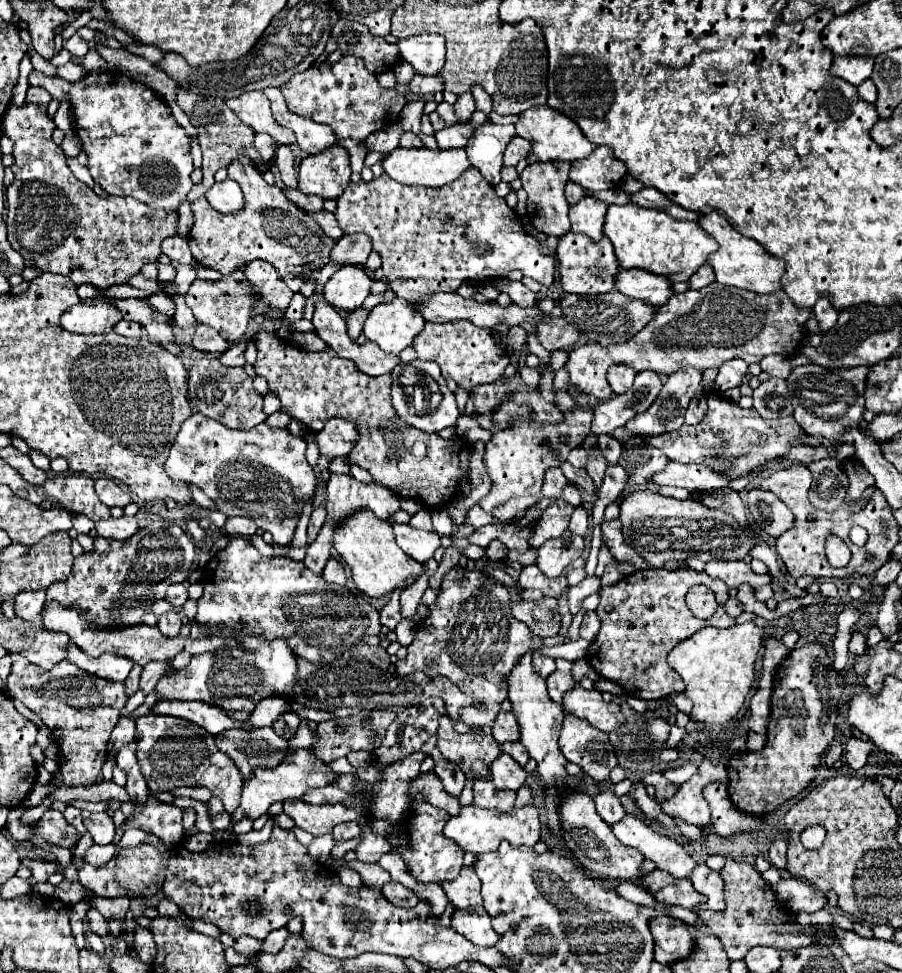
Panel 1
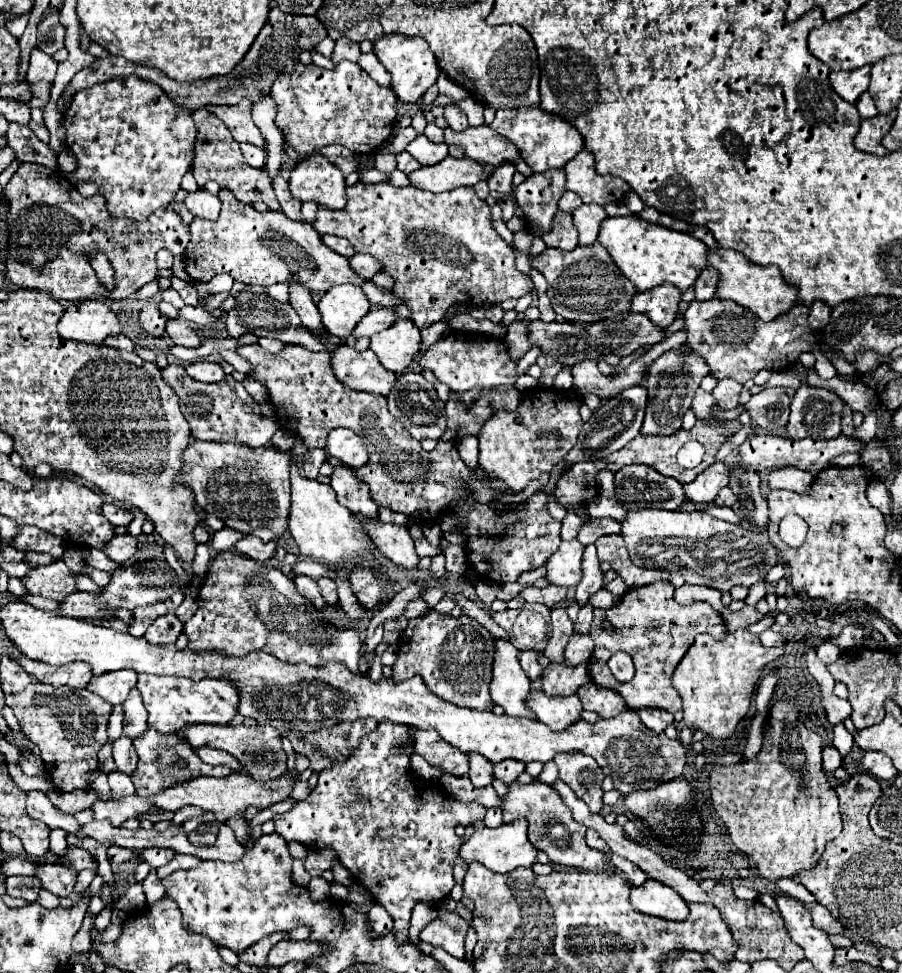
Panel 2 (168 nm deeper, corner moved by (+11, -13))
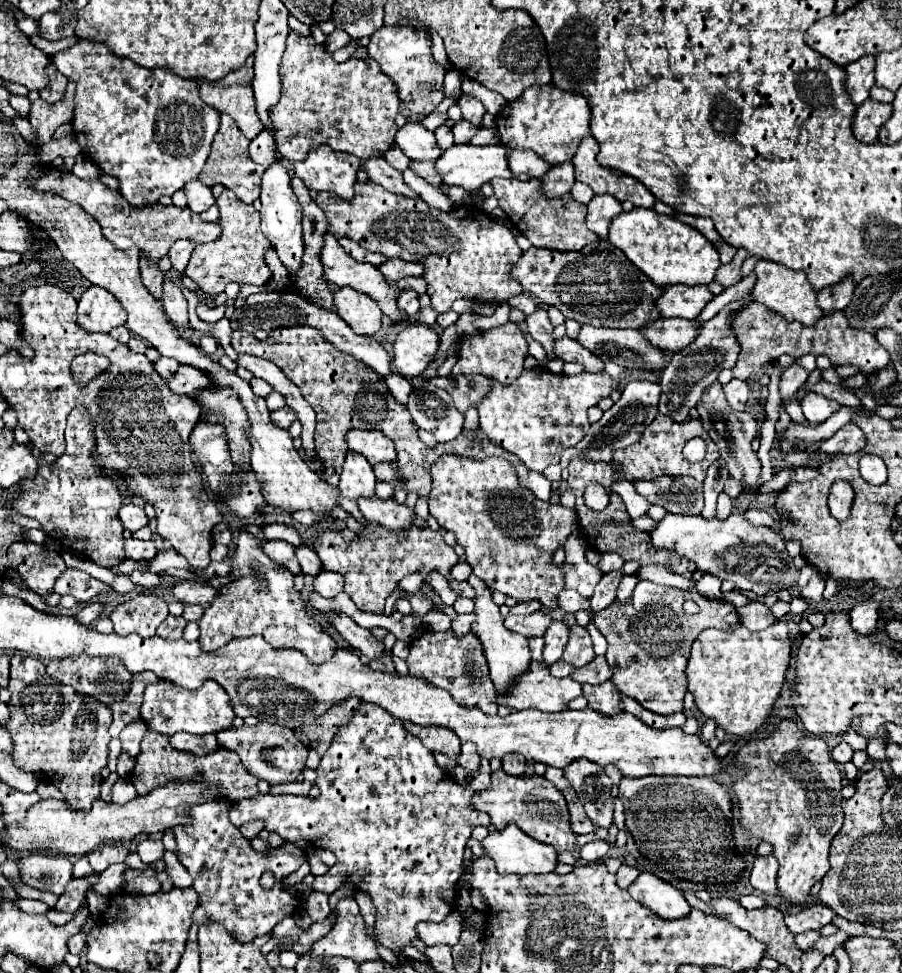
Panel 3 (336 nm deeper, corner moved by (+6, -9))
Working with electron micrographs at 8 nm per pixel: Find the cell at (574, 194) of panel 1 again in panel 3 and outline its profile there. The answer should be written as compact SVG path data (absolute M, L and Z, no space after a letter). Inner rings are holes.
M576 182L576 184L572 186L572 196L574 196L574 200L578 200L578 202L582 202L582 204L588 204L588 202L594 198L594 192L590 190L588 184Z

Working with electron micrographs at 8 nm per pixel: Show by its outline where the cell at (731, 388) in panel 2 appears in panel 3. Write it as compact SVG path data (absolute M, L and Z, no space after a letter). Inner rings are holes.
M732 380L724 386L724 394L726 394L726 400L728 404L734 408L734 410L746 410L746 404L748 404L748 384L744 380Z

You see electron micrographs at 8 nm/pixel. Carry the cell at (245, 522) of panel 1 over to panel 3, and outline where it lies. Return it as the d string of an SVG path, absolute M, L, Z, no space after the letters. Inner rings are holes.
M270 540L264 544L264 552L278 564L286 566L292 574L302 574L302 568L296 558L296 548L292 544L282 542L282 540Z

